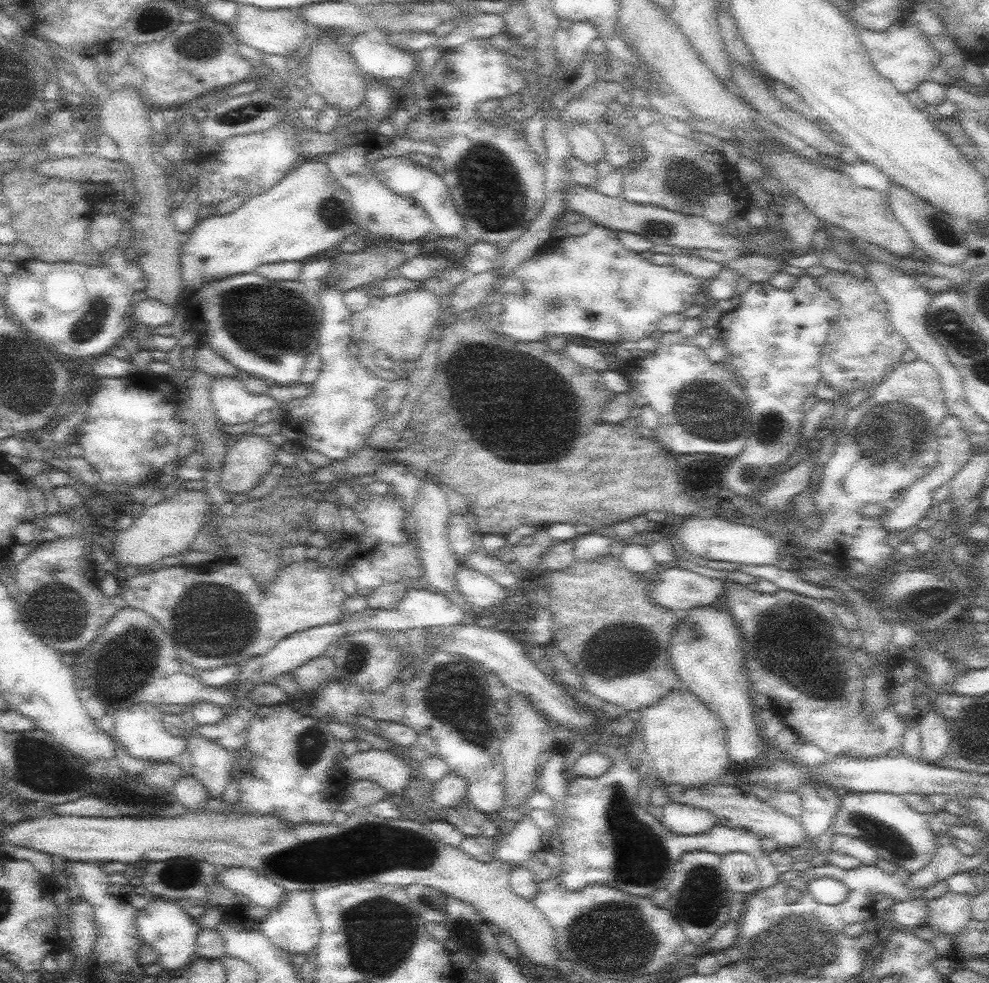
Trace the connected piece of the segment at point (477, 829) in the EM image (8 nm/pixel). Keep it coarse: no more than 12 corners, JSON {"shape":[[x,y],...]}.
{"shape":[[466,802],[448,810],[446,821],[466,837],[495,838],[500,827]]}

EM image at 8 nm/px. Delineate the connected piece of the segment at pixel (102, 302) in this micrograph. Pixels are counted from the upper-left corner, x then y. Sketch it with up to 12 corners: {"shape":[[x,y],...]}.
{"shape":[[119,247],[100,264],[32,259],[10,316],[68,362],[129,334],[147,285]]}

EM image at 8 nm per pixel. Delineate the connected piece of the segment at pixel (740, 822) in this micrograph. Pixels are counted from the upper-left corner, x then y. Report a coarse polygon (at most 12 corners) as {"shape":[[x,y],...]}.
{"shape":[[753,785],[667,786],[669,802],[711,810],[717,824],[782,846],[807,845],[801,819]]}

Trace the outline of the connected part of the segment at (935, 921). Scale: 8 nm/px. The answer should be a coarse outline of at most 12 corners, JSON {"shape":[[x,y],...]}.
{"shape":[[947,892],[929,902],[927,926],[956,934],[972,920],[973,896]]}

